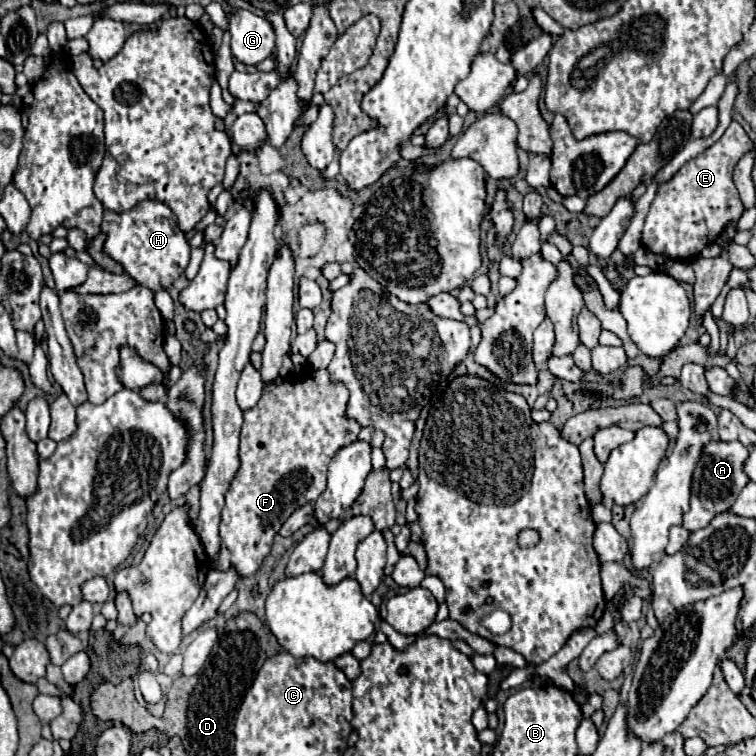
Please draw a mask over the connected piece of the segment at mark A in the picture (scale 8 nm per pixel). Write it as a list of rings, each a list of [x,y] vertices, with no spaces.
[[[711,441],[707,447],[703,447],[703,455],[699,457],[699,463],[695,465],[693,471],[693,481],[691,481],[691,509],[683,515],[683,527],[687,531],[697,531],[707,527],[715,515],[727,513],[739,491],[749,483],[747,475],[743,473],[743,463],[747,461],[749,447],[741,445],[739,441]]]

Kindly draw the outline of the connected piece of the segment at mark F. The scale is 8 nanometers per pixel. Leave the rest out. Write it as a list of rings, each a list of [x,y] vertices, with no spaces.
[[[311,369],[305,377],[291,375],[277,385],[265,387],[257,407],[245,411],[245,421],[241,429],[241,467],[225,495],[225,507],[221,517],[221,541],[231,551],[231,565],[239,577],[253,575],[263,559],[271,551],[275,533],[281,529],[283,521],[299,507],[315,501],[327,483],[327,465],[347,443],[353,443],[359,433],[359,423],[345,417],[349,391],[341,383],[333,383],[325,369]]]

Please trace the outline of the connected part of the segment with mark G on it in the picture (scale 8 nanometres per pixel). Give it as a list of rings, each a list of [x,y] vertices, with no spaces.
[[[235,9],[229,23],[231,53],[239,63],[257,65],[273,55],[275,31],[267,19],[251,11]]]

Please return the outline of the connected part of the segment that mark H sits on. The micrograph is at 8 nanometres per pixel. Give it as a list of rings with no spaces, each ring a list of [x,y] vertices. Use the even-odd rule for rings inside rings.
[[[143,201],[129,213],[105,211],[103,233],[107,233],[105,253],[123,265],[125,273],[131,275],[139,285],[149,287],[151,291],[167,289],[187,267],[189,263],[189,243],[183,231],[177,227],[177,217],[173,211],[157,201]]]

